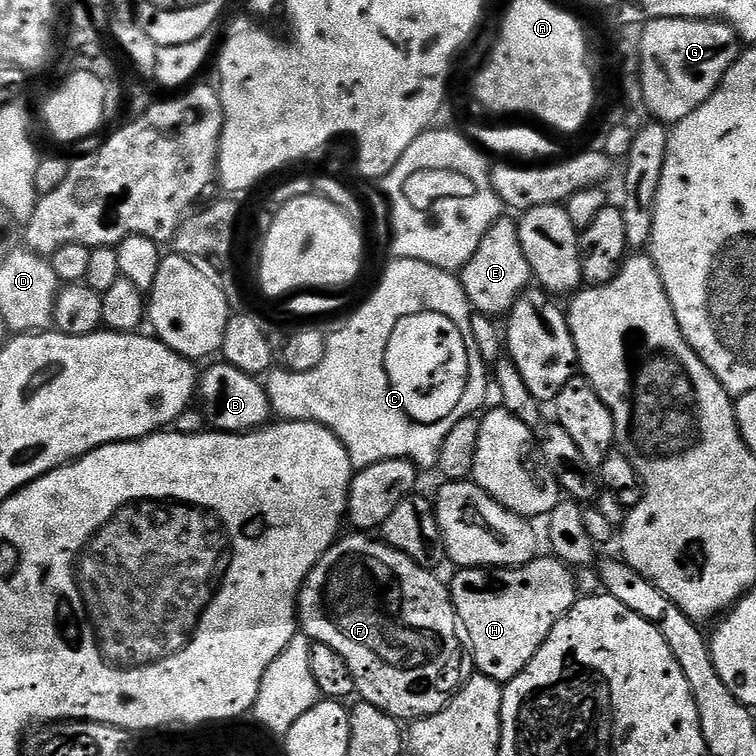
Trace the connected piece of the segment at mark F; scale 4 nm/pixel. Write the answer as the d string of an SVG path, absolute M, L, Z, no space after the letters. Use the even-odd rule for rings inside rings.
M352 534L356 536L345 535L337 539L336 543L328 549L328 553L319 560L312 568L312 573L306 578L304 587L298 593L298 624L302 629L303 635L309 640L330 646L337 654L342 654L342 659L346 661L346 666L350 666L350 674L354 674L354 686L356 687L356 696L361 701L370 706L378 706L386 714L395 716L401 722L411 722L414 720L423 720L425 716L438 714L448 705L454 693L466 679L464 672L464 660L466 664L466 644L462 639L461 629L458 627L456 611L452 605L452 594L447 583L444 584L436 577L435 571L418 566L406 554L396 551L395 548L384 543L383 539L376 538L371 540L368 534Z

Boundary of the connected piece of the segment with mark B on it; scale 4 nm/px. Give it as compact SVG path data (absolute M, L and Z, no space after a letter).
M217 362L205 372L203 369L198 380L198 404L209 425L217 432L255 432L274 416L267 387L257 377L223 362Z

